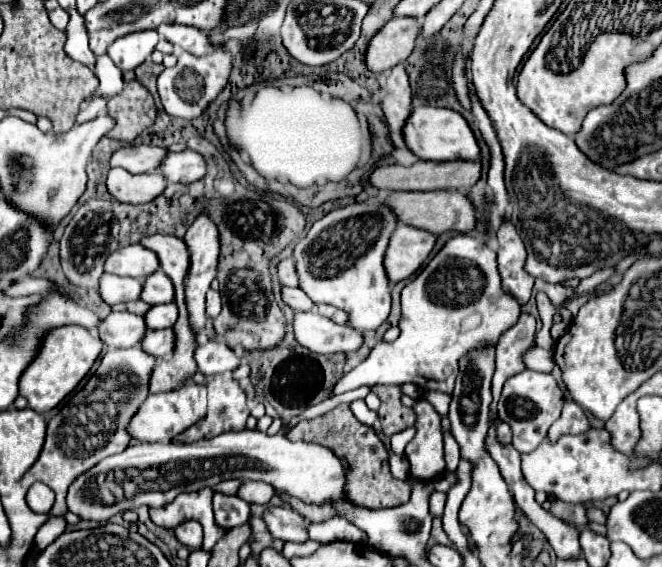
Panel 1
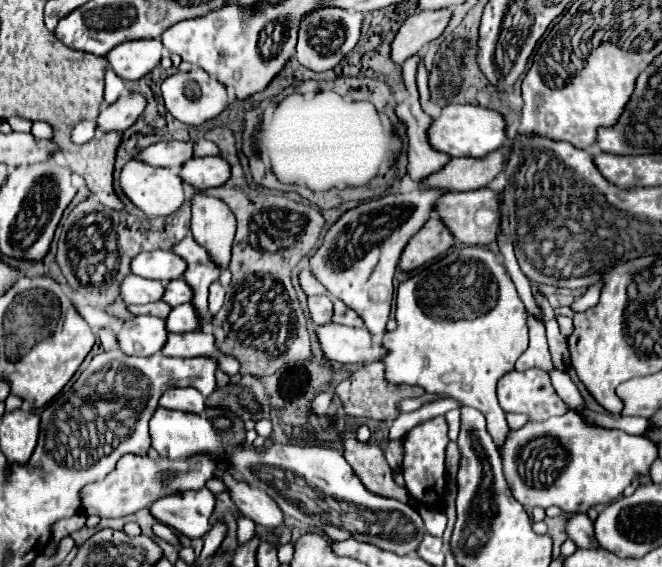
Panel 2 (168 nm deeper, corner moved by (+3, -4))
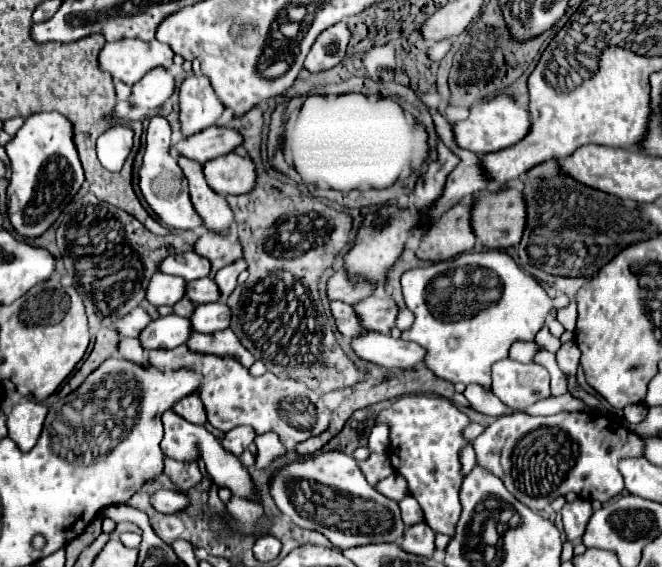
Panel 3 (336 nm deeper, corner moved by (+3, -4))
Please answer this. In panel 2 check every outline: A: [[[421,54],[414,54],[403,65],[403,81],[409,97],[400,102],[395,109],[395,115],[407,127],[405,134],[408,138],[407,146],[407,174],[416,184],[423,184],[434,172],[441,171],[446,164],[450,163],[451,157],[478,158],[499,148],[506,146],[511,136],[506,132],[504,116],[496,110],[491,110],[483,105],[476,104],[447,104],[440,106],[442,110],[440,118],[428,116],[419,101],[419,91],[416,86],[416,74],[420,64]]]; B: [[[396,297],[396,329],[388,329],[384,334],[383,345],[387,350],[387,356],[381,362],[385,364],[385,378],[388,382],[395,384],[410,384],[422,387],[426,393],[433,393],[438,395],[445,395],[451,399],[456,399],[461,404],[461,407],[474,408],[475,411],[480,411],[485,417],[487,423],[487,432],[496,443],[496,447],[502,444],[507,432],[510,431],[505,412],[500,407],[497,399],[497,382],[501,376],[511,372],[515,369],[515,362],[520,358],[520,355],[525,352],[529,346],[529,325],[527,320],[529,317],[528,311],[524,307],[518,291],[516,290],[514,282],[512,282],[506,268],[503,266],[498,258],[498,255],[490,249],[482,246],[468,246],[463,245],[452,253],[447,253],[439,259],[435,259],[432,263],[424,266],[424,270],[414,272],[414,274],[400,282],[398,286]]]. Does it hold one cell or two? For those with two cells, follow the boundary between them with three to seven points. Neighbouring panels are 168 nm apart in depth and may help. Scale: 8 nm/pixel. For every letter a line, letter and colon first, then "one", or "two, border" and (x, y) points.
A: two, border (434, 116), (428, 129), (428, 141), (433, 147), (451, 156)
B: one

